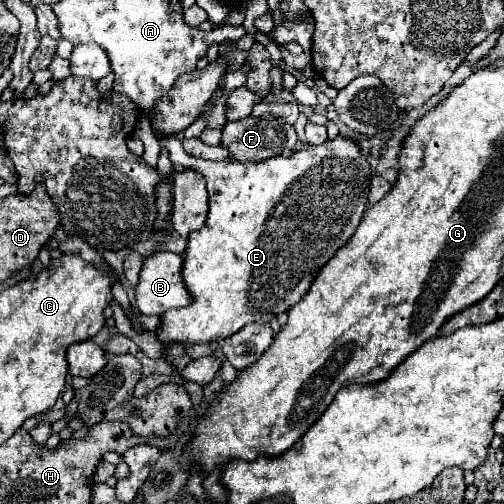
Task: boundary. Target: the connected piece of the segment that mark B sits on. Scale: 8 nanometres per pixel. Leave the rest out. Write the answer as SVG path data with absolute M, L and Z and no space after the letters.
M156 251L144 259L136 287L136 307L144 315L162 315L168 309L188 305L190 297L180 277L182 255Z

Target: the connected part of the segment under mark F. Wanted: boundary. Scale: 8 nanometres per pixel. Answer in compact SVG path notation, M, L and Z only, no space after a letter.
M266 113L262 117L246 117L240 121L226 123L222 129L222 147L226 147L234 161L264 161L276 155L290 155L296 149L298 137L294 125L286 119Z

